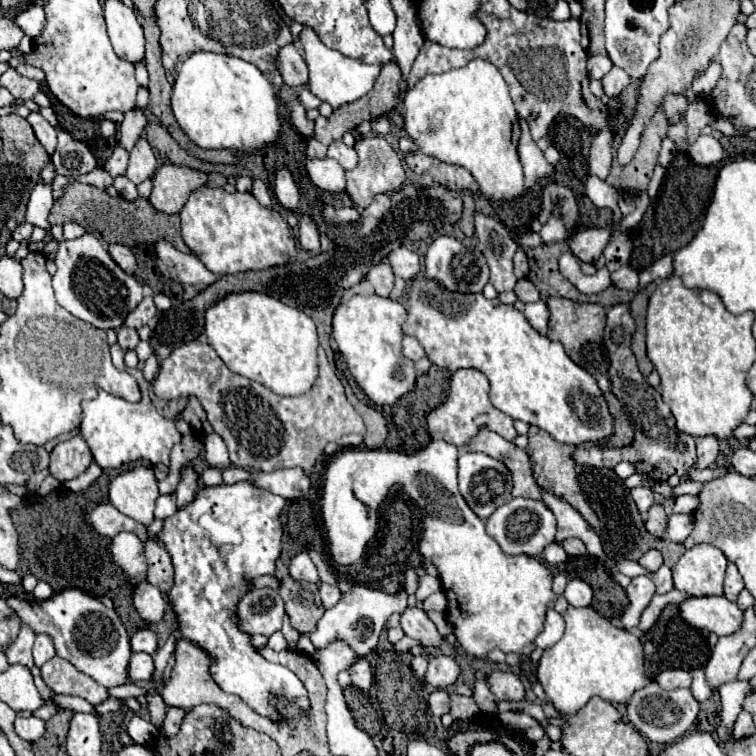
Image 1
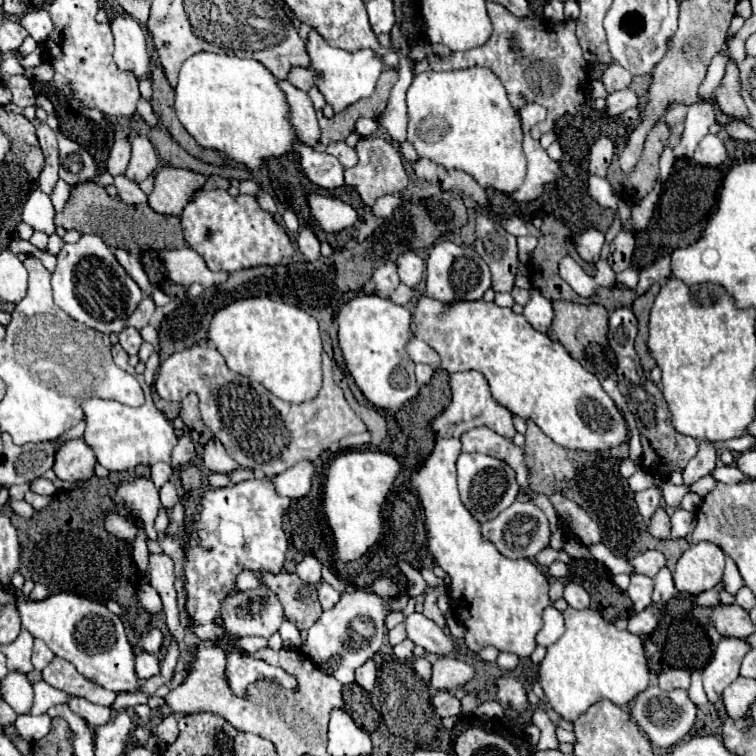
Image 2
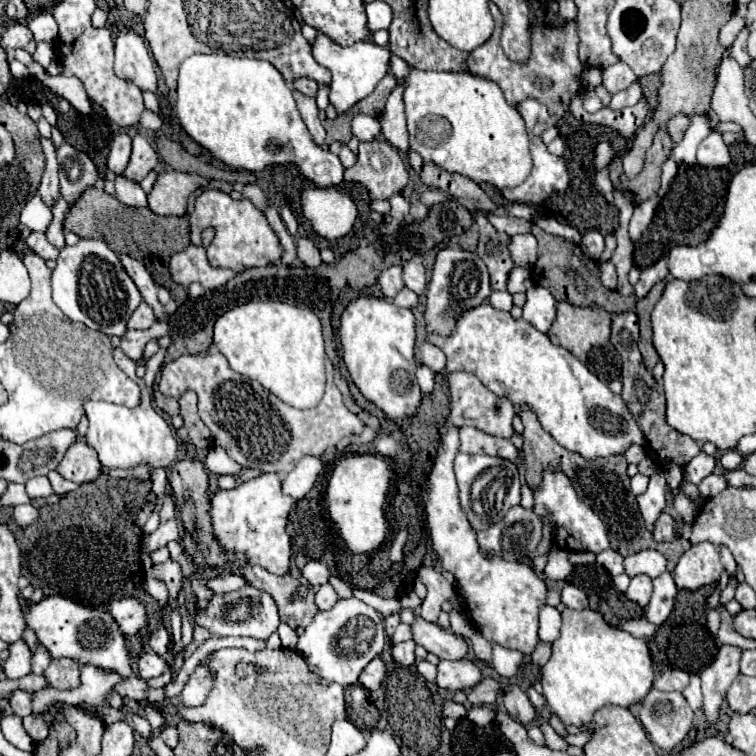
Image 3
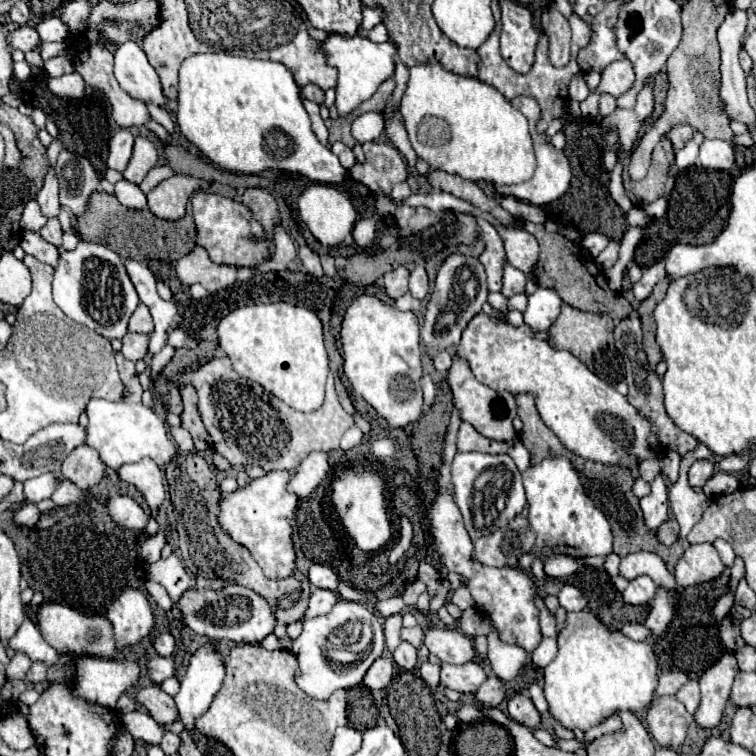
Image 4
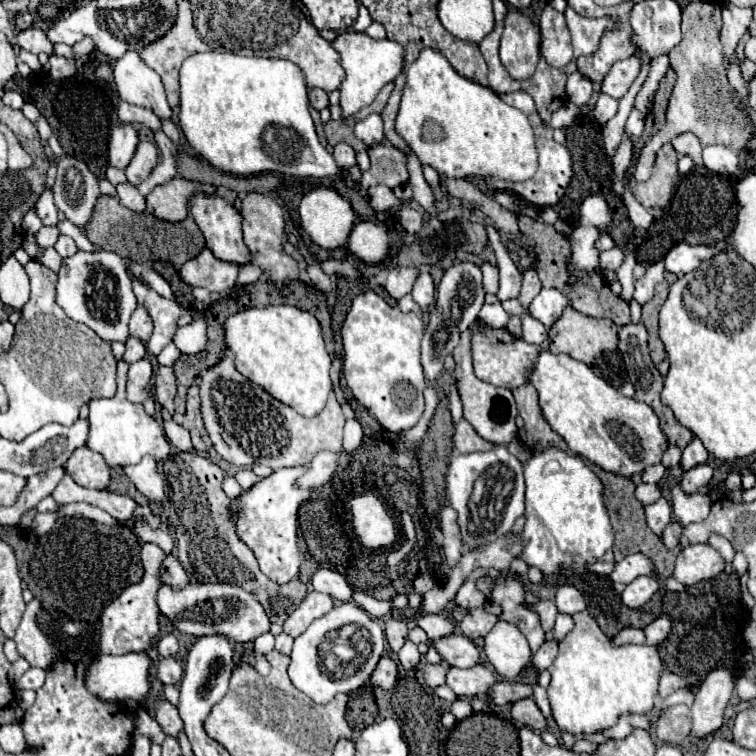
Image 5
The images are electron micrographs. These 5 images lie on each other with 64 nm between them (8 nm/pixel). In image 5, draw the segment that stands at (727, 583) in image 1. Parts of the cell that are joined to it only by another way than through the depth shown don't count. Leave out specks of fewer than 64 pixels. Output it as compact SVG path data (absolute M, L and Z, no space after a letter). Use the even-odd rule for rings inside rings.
M712 534L712 536L708 538L708 544L710 544L712 548L716 548L724 560L732 560L732 558L734 558L734 548L732 548L732 544L730 544L724 536Z

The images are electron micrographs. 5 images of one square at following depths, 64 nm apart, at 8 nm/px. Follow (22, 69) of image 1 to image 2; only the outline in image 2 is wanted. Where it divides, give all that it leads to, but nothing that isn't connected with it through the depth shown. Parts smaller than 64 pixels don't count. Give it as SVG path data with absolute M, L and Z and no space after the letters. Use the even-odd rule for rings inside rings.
M42 64L42 66L36 66L36 68L26 68L25 76L30 79L34 79L40 82L50 82L54 72L52 72L52 66L50 64Z

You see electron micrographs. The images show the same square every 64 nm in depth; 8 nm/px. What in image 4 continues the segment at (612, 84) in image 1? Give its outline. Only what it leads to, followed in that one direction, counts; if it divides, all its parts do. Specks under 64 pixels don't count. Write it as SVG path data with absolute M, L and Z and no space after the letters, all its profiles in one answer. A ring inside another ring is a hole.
M620 60L620 62L612 62L604 72L602 72L602 80L600 86L596 88L596 94L612 94L614 98L622 96L624 92L628 92L632 88L636 80L634 68L630 60Z

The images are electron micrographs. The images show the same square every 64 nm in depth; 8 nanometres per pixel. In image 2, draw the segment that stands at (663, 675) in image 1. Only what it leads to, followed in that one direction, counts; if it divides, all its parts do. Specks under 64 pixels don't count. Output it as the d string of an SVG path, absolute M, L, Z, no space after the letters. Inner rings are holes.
M670 668L658 676L658 686L662 690L674 690L674 688L686 690L690 686L690 674L686 670Z

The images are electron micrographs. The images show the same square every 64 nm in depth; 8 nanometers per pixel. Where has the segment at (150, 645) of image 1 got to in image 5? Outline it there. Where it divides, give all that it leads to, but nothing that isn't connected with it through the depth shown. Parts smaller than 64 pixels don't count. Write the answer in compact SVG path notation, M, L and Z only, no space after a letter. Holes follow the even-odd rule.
M168 634L168 636L164 636L160 642L158 642L158 652L160 652L160 656L176 656L176 652L180 650L180 646L178 646L178 640L176 640L176 636L174 634Z

